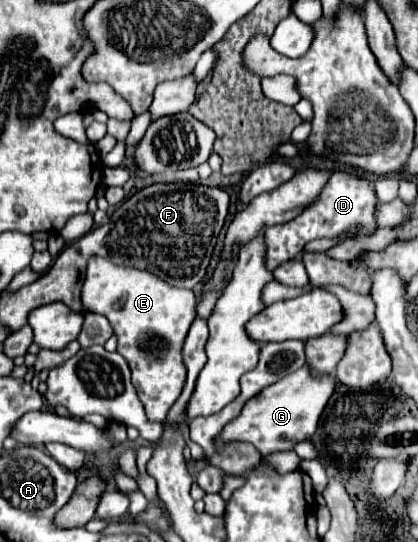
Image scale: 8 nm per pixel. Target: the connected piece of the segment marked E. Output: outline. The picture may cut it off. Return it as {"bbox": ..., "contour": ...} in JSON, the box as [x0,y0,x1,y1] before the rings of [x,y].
{"bbox":[81,257,197,423],"contour":[[[89,257],[85,281],[83,281],[83,289],[81,289],[81,303],[87,313],[103,313],[109,319],[109,323],[115,331],[115,337],[117,337],[117,353],[121,353],[125,357],[125,361],[129,363],[131,381],[145,407],[147,419],[161,423],[167,417],[167,411],[171,409],[171,405],[181,395],[181,389],[185,385],[187,369],[185,369],[181,351],[183,351],[183,341],[187,337],[187,331],[189,331],[193,319],[197,317],[195,293],[189,289],[173,287],[167,281],[153,277],[153,273],[149,273],[149,271],[113,265],[105,257]]]}

